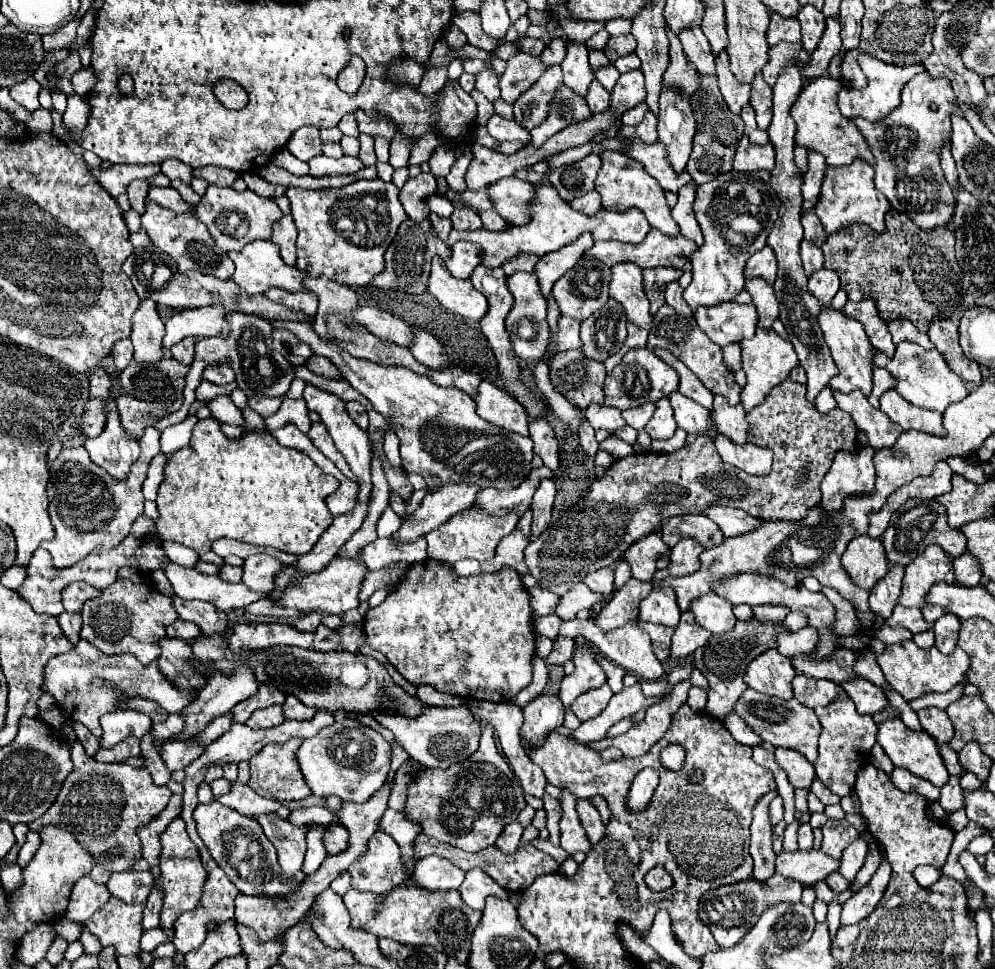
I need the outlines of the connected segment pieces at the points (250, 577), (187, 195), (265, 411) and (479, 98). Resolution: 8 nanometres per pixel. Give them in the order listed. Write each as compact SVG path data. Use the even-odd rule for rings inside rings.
M267 553L247 557L243 565L243 583L253 591L269 593L273 591L273 577L277 577L277 571L281 571L281 567L285 565Z
M173 181L173 187L181 193L181 197L185 199L185 203L189 203L191 207L197 207L197 203L201 201L201 197L199 197L189 185L185 185L185 183L181 183L181 181Z
M251 397L251 399L249 399L249 407L253 407L261 417L269 417L269 415L273 415L273 413L279 409L281 399L283 399L283 397L277 397L277 399Z
M477 89L471 91L471 97L475 99L477 103L477 125L485 127L485 123L495 115L495 109L493 109L493 103L487 101L487 97L483 93L479 93Z

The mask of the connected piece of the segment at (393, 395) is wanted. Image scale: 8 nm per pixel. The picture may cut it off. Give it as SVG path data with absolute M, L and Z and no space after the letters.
M271 323L273 329L293 331L297 339L307 343L317 355L331 359L343 373L343 377L365 395L373 407L393 423L393 431L399 437L399 451L403 469L407 473L421 475L429 489L437 489L433 477L439 477L441 485L447 483L471 483L477 487L513 489L523 483L531 471L533 441L529 437L493 427L489 421L475 413L475 401L455 387L439 387L429 383L427 377L413 373L407 367L387 367L367 359L357 359L343 351L335 339L321 339L313 323Z

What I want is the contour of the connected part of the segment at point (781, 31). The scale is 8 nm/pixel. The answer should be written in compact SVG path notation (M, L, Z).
M771 13L771 25L767 29L767 43L773 47L779 41L789 41L789 43L799 43L801 41L801 27L795 17L781 17L777 13Z

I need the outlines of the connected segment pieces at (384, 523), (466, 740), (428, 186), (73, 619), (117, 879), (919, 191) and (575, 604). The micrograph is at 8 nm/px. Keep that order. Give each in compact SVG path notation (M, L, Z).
M387 507L383 511L379 523L377 523L377 535L379 537L391 537L393 533L397 533L399 527L401 527L401 517L397 517L391 507Z
M467 705L461 707L427 707L423 715L417 719L407 719L407 717L397 717L397 715L385 715L379 713L375 719L393 731L395 741L403 745L403 749L411 755L411 759L419 761L425 767L439 767L447 769L453 763L463 763L469 759L477 747L479 747L479 737L481 737L481 725L475 721L471 709Z
M421 173L415 179L409 179L405 187L399 193L399 199L413 221L425 221L429 217L429 207L427 207L427 197L431 197L437 189L437 181L431 173Z
M63 611L59 617L59 625L61 629L65 631L67 639L75 645L79 641L79 631L81 631L81 615L79 613L69 613L69 611Z
M113 873L107 883L111 895L123 899L125 903L145 903L149 891L145 891L141 875L131 873Z
M927 71L915 75L901 93L901 105L881 123L853 119L865 135L875 157L875 187L881 191L895 211L901 211L923 227L933 231L947 227L953 217L955 195L941 171L939 149L951 137L951 113L961 111L953 105L953 89L949 79L935 79Z
M583 582L573 585L559 601L557 605L557 615L561 619L573 619L581 609L589 609L595 603L607 603L607 599L601 599L601 595L593 593L589 587L585 587Z

